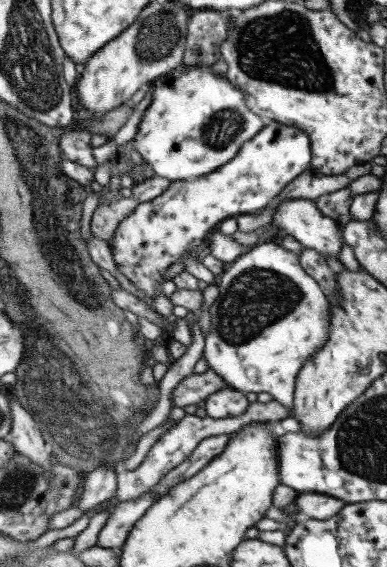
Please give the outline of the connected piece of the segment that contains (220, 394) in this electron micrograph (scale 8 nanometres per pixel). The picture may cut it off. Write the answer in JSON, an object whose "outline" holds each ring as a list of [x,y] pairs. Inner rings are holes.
{"outline":[[[221,389],[205,400],[206,415],[213,419],[227,419],[243,415],[249,407],[245,394],[231,390]]]}

